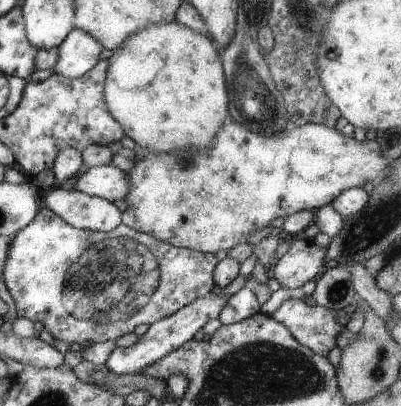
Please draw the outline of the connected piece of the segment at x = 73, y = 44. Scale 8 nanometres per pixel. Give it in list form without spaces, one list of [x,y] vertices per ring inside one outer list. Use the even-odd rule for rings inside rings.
[[[75,27],[58,46],[58,61],[53,67],[54,72],[70,79],[82,77],[102,59],[104,48],[90,33]]]

